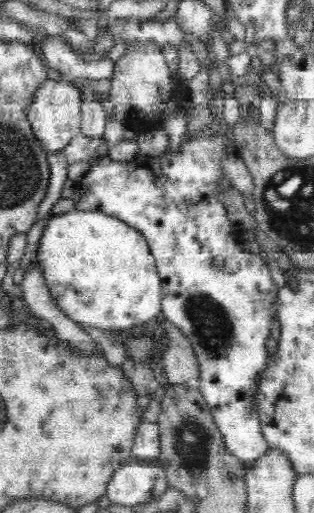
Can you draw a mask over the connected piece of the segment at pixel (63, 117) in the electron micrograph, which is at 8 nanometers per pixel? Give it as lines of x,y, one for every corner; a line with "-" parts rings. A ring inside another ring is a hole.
46,78
40,87
37,87
29,105
28,121
32,123
33,134
40,142
44,152
54,153
63,150
70,140
81,134
81,105
83,104
79,89
62,79
60,81

